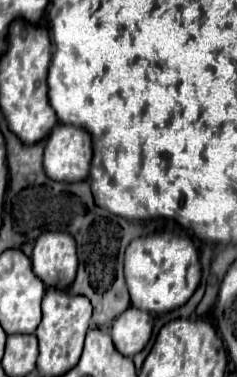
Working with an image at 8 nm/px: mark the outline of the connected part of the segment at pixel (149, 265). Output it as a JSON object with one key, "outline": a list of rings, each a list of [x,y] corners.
{"outline":[[[159,232],[133,240],[125,256],[125,280],[133,308],[163,314],[181,308],[195,292],[201,280],[199,254],[187,236],[175,232]]]}

